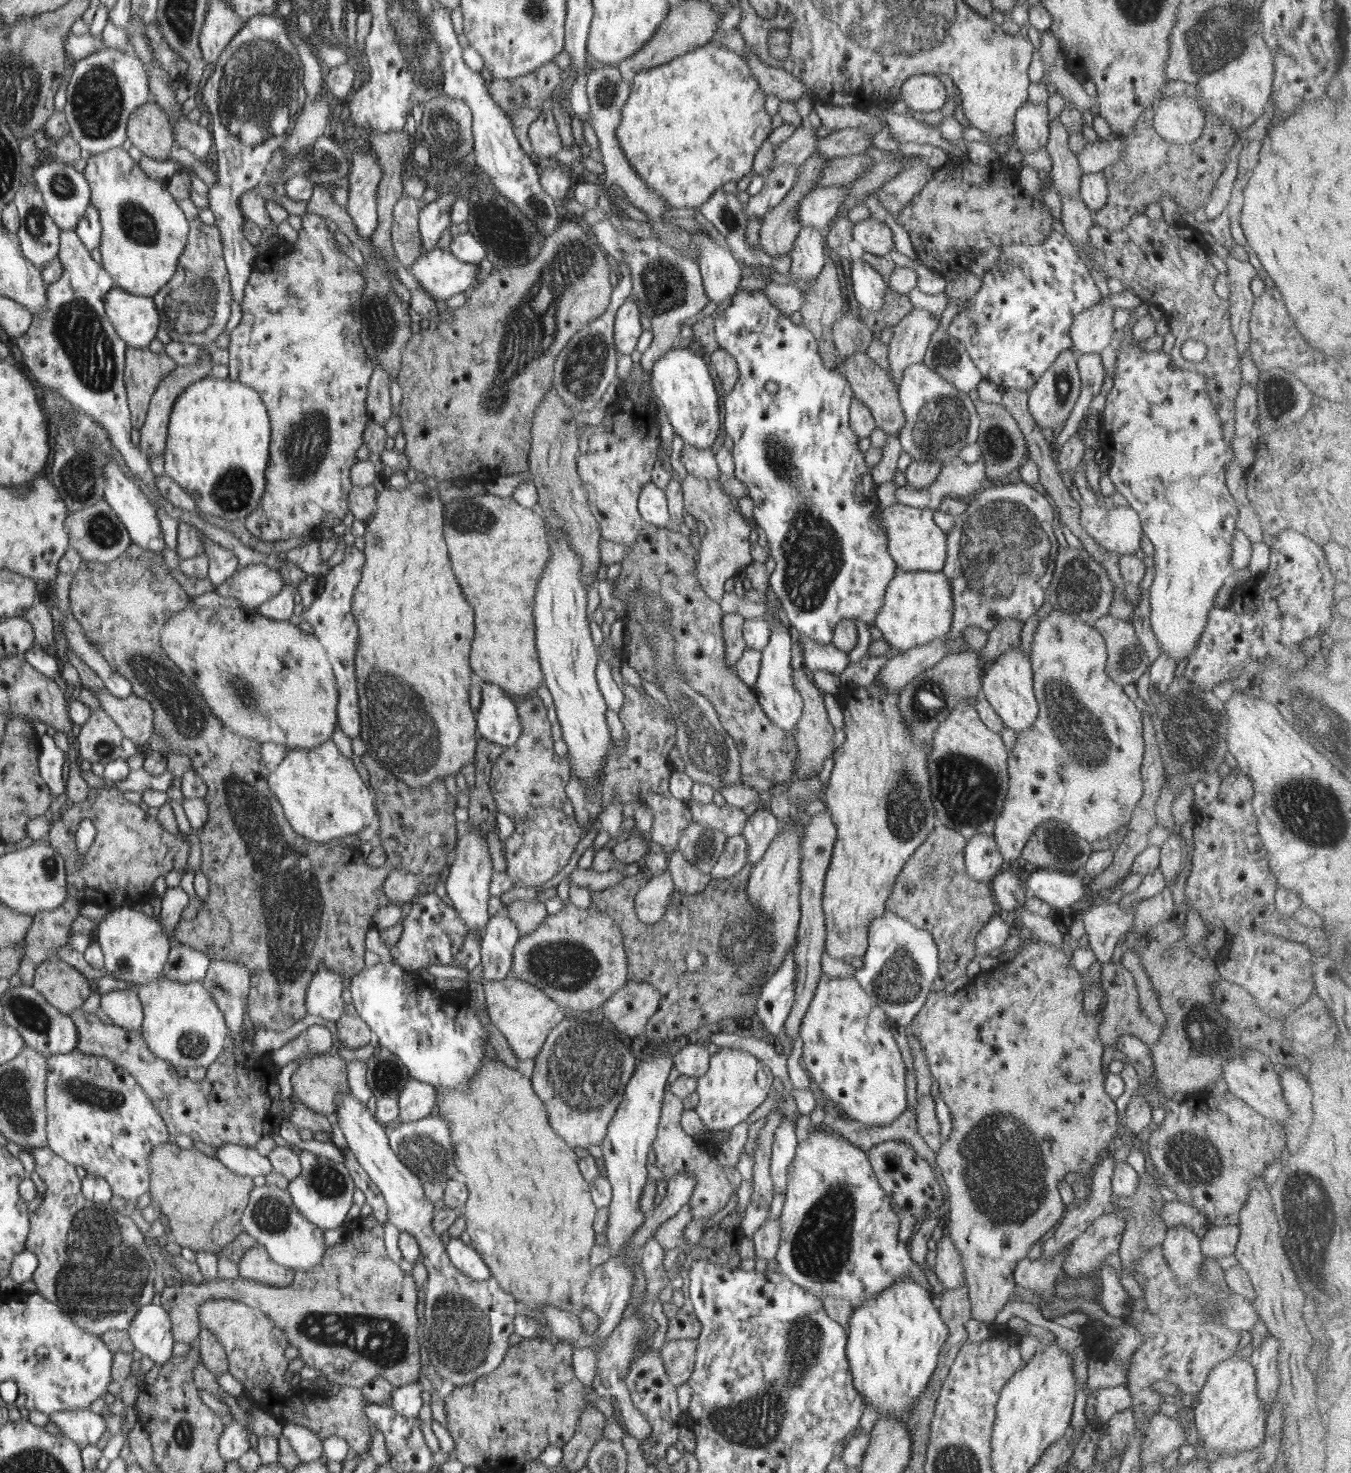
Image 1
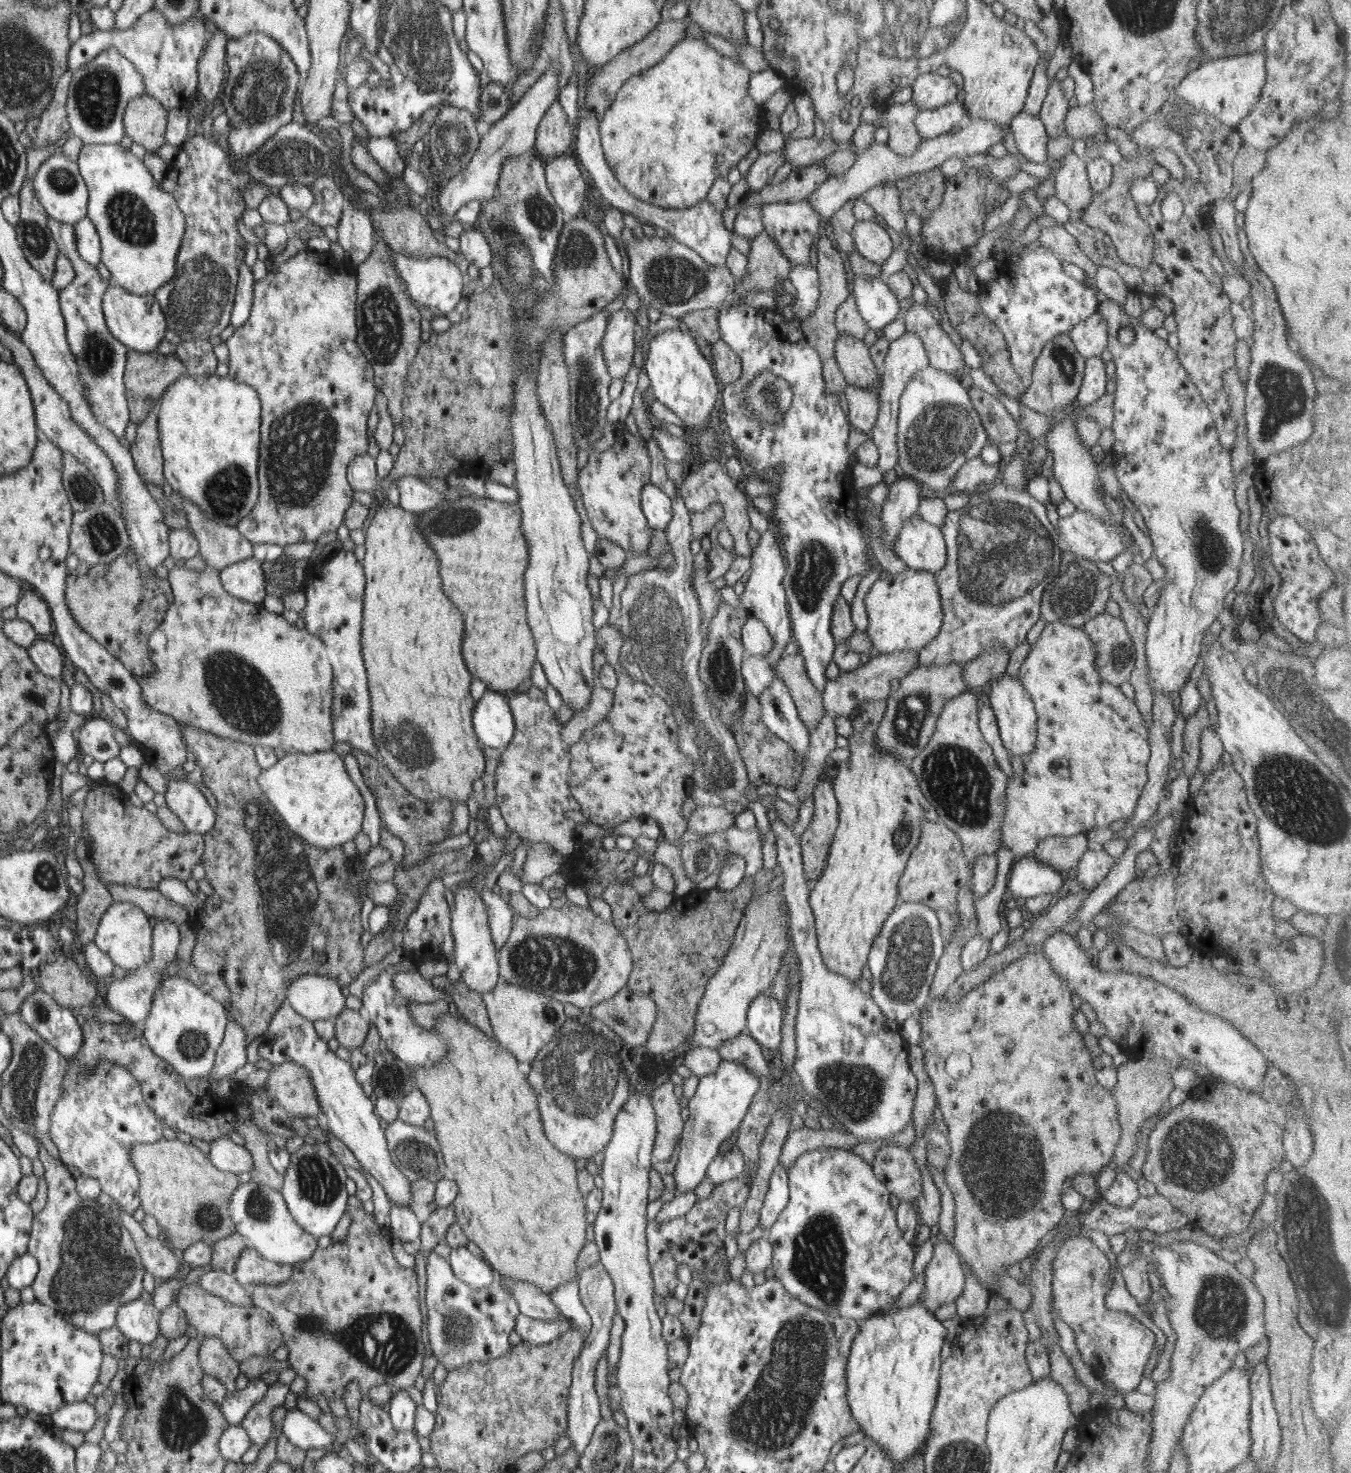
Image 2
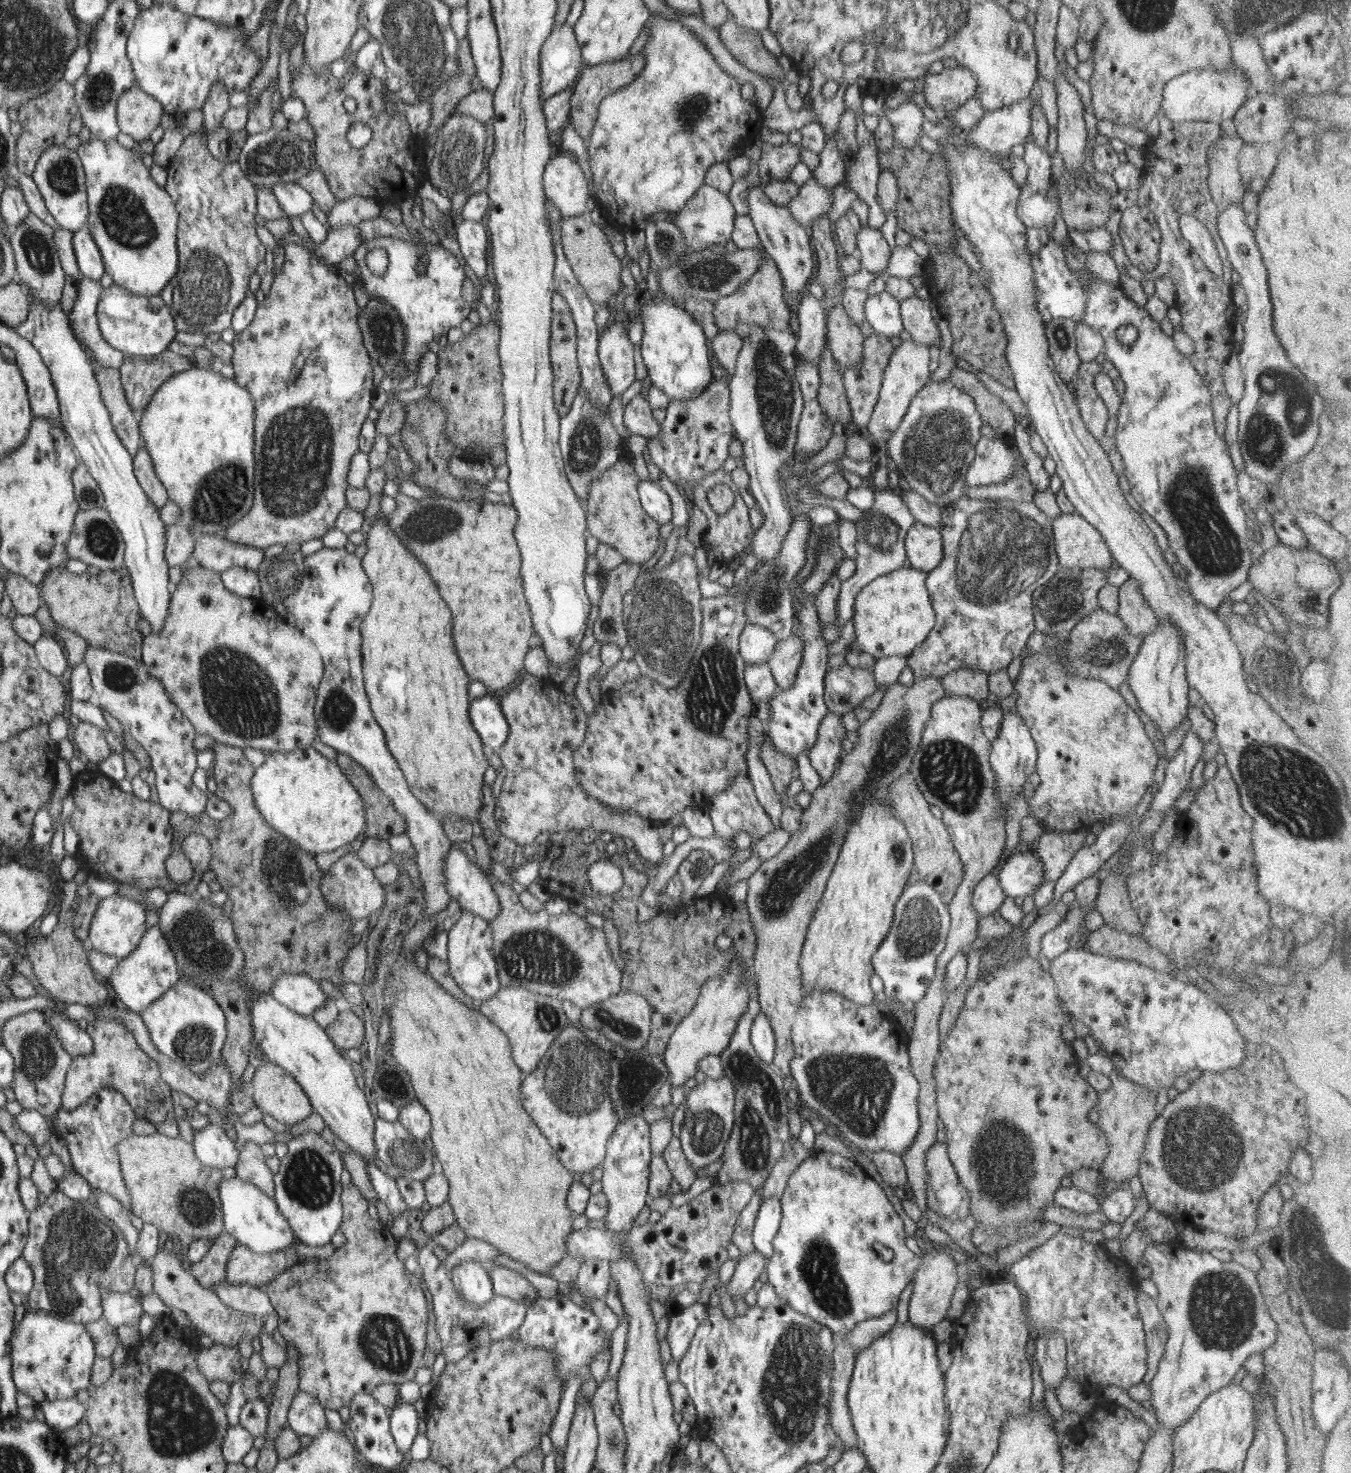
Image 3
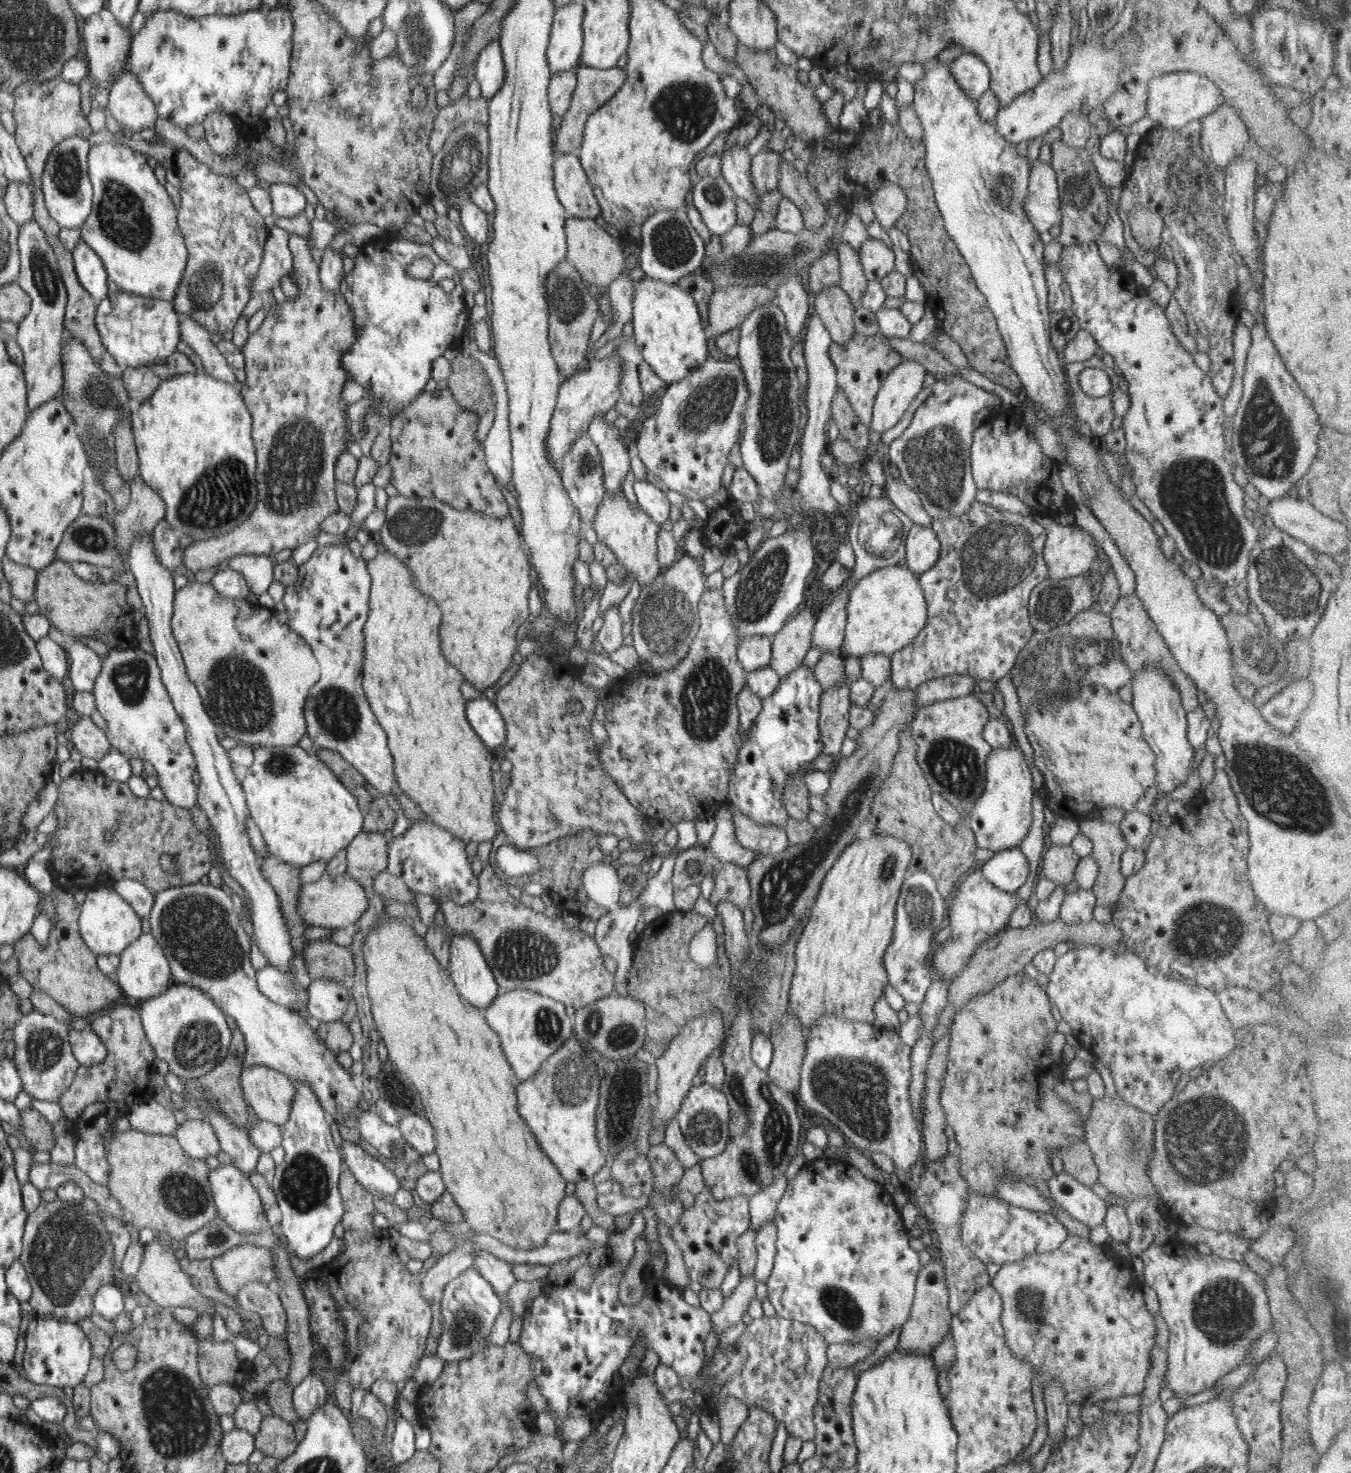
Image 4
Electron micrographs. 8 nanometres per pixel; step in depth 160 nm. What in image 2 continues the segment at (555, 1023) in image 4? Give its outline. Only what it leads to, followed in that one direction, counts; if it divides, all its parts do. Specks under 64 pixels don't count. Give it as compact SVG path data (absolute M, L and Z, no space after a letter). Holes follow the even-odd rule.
M503 980L482 995L495 1038L515 1055L517 1062L531 1064L540 1049L554 1038L567 1018L564 1006L558 1000Z

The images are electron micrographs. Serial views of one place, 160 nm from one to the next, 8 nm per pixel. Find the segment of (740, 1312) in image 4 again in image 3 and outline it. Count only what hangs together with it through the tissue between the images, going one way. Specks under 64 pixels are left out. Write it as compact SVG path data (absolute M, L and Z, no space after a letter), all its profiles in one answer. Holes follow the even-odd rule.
M757 1250L743 1256L742 1260L735 1266L732 1279L727 1286L728 1293L732 1301L742 1299L746 1293L753 1289L760 1274L766 1270L768 1260L766 1260Z

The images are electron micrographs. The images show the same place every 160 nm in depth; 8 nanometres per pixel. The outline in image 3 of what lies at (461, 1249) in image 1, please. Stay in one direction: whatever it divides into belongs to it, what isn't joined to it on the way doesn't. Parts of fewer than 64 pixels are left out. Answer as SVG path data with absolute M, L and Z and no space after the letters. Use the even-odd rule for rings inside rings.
M471 1260L452 1268L451 1280L464 1301L484 1305L492 1301L492 1282L482 1264Z

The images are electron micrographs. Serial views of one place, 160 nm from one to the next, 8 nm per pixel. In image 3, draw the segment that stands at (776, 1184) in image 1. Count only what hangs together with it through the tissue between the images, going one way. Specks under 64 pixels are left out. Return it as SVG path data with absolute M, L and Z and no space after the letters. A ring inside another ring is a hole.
M773 1196L762 1201L753 1228L752 1238L757 1250L766 1260L773 1255L772 1241L781 1223L781 1199Z

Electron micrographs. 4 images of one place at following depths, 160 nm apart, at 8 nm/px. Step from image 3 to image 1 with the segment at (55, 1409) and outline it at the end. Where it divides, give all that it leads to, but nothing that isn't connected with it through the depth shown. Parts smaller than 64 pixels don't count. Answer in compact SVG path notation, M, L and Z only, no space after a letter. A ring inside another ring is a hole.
M90 1409L65 1410L49 1415L62 1435L80 1443L80 1446L98 1445L106 1434L106 1422L103 1416L94 1414Z

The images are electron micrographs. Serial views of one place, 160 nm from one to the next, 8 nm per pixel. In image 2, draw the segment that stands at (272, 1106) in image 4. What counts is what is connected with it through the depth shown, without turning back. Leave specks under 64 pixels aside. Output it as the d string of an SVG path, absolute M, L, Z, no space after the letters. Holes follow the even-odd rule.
M278 1063L269 1070L264 1091L286 1112L298 1117L316 1117L322 1112L311 1075L299 1064Z

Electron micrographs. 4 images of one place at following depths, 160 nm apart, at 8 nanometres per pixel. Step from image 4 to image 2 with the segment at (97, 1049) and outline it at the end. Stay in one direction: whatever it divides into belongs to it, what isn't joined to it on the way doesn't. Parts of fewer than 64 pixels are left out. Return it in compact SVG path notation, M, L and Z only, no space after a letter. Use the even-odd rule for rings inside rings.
M35 991L27 996L22 1002L18 1013L21 1014L23 1021L28 1023L39 1035L55 1046L61 1055L67 1059L74 1057L82 1048L84 1037L82 1027L76 1022L76 1017L70 1008L60 1006L48 993Z

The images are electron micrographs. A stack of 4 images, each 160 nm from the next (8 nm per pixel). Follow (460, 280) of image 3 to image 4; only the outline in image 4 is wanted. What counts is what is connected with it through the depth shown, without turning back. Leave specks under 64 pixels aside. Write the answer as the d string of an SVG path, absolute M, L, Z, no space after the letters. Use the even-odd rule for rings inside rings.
M393 239L392 242L382 242L382 246L366 244L354 257L354 267L349 274L341 278L339 290L347 299L351 310L356 316L356 335L360 335L355 346L344 356L342 362L344 368L351 373L354 382L361 385L372 385L369 392L372 397L384 399L385 407L375 412L388 415L392 410L397 410L396 415L402 412L412 400L422 396L422 390L426 388L430 374L432 374L432 363L443 357L444 351L458 342L463 335L466 320L468 320L468 308L464 304L462 284L460 284L460 273L452 266L448 266L434 249L427 243L419 244L406 239ZM426 256L436 262L435 273L428 280L410 278L406 274L406 266L412 264L416 258ZM444 278L454 281L454 289L451 293L445 292L440 282Z

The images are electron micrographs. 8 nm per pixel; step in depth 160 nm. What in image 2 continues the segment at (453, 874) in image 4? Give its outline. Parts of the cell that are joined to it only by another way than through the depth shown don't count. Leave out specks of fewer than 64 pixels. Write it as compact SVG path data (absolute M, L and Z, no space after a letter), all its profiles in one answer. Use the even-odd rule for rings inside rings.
M483 890L480 893L482 893L483 901L486 903L487 918L490 922L495 948L497 951L502 950L502 946L510 938L515 912L498 890Z

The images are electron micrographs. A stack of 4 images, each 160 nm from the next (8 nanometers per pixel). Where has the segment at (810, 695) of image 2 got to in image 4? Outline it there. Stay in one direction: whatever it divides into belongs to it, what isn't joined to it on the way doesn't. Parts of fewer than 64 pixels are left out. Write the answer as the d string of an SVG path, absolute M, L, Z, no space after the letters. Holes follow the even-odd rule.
M806 607L800 608L771 639L771 664L780 678L802 666L811 648L812 631L817 624L814 614Z

